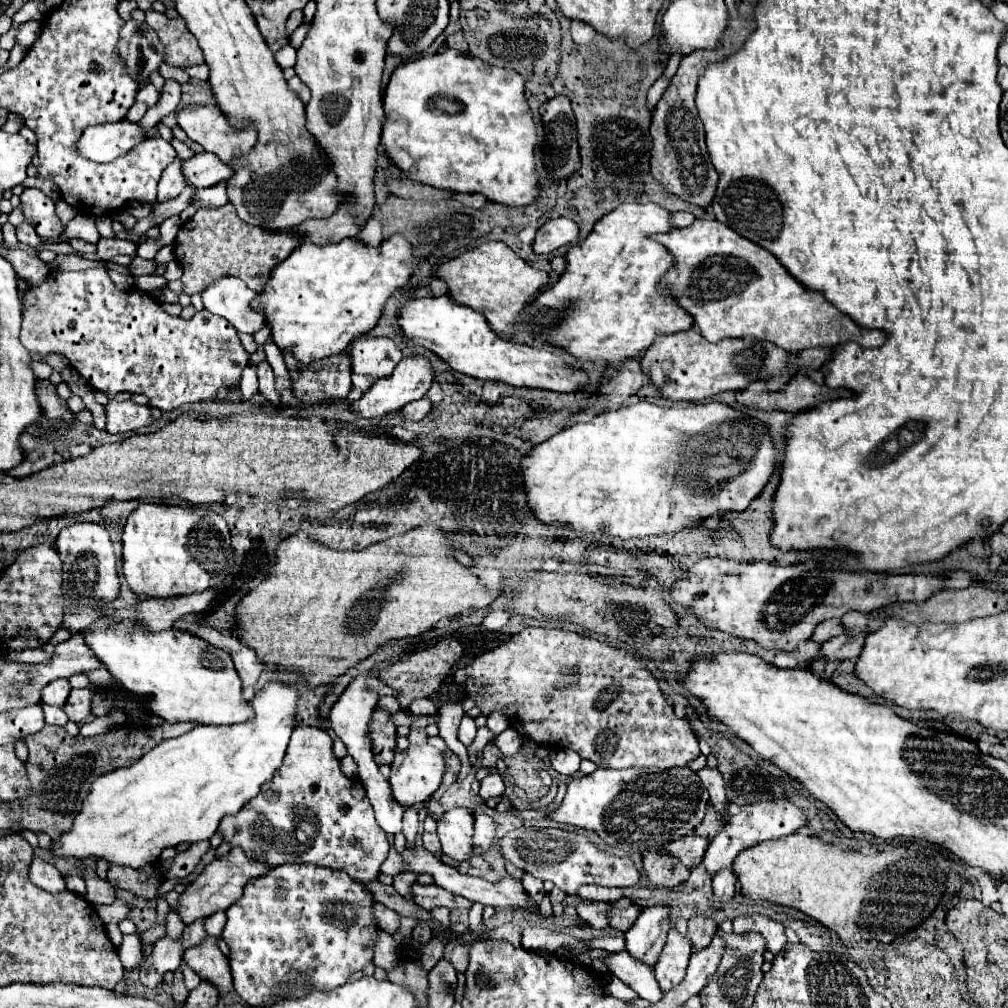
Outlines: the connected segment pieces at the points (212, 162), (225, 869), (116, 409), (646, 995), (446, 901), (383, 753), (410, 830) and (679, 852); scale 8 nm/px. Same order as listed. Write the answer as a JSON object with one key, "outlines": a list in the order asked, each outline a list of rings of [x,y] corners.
{"outlines":[[[[210,152],[196,154],[182,164],[182,174],[186,178],[186,184],[192,188],[208,188],[222,180],[228,180],[232,176],[232,168],[228,164],[216,160]]],[[[230,850],[226,856],[214,860],[212,864],[208,864],[202,874],[190,884],[186,886],[186,890],[178,896],[178,908],[174,910],[180,920],[184,924],[192,924],[200,918],[206,918],[214,912],[220,912],[220,910],[226,910],[230,908],[240,896],[242,896],[242,888],[248,880],[252,878],[258,878],[264,874],[264,870],[268,872],[270,866],[258,862],[258,860],[248,860],[240,850]]],[[[112,398],[110,404],[106,406],[106,430],[110,434],[138,430],[138,428],[150,426],[154,420],[156,418],[152,416],[152,412],[146,406],[134,404],[132,400],[118,402]]],[[[627,950],[614,952],[602,958],[610,974],[618,977],[624,984],[628,984],[638,996],[651,1004],[657,1003],[663,997],[654,972],[651,968],[644,968],[644,964],[636,964]]],[[[412,884],[410,888],[410,894],[412,894],[412,900],[416,900],[418,906],[422,906],[424,910],[432,910],[432,908],[438,908],[438,906],[446,906],[446,908],[470,908],[472,902],[458,896],[458,894],[452,894],[452,892],[446,892],[444,888],[436,886],[436,884],[430,884],[430,886],[424,886],[424,884]]],[[[374,710],[368,732],[372,736],[372,754],[376,764],[392,764],[396,748],[396,726],[390,720],[390,712]]],[[[408,808],[408,810],[404,812],[404,830],[402,830],[402,834],[406,836],[408,848],[414,846],[416,832],[418,832],[418,812],[416,812],[414,808]]],[[[684,836],[684,838],[676,840],[676,842],[664,844],[662,852],[678,858],[686,868],[694,868],[694,866],[698,866],[702,862],[708,844],[710,844],[708,838],[702,838],[702,836]]]]}

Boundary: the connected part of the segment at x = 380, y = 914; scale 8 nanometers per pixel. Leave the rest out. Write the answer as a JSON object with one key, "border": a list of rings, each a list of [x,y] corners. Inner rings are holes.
{"border":[[[374,904],[374,914],[378,920],[378,926],[388,932],[388,934],[396,934],[400,928],[400,916],[396,912],[392,912],[390,908],[386,908],[384,904]]]}

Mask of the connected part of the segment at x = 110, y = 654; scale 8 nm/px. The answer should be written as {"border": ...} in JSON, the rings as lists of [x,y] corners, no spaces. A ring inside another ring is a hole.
{"border":[[[116,624],[106,630],[94,630],[86,634],[86,644],[96,654],[96,658],[108,668],[108,672],[116,678],[116,682],[144,700],[152,714],[164,718],[166,722],[194,722],[194,724],[240,724],[254,718],[254,710],[250,702],[242,696],[242,680],[232,664],[230,654],[218,650],[196,638],[188,632],[180,630],[164,630],[150,634],[140,626],[128,628],[126,624]]]}

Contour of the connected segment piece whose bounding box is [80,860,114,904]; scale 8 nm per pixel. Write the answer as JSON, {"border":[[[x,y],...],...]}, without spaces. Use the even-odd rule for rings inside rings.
{"border":[[[80,860],[86,870],[84,870],[84,882],[88,886],[86,892],[86,900],[90,904],[112,904],[114,902],[114,888],[110,886],[110,882],[100,880],[96,876],[96,868],[94,868],[94,860]]]}

